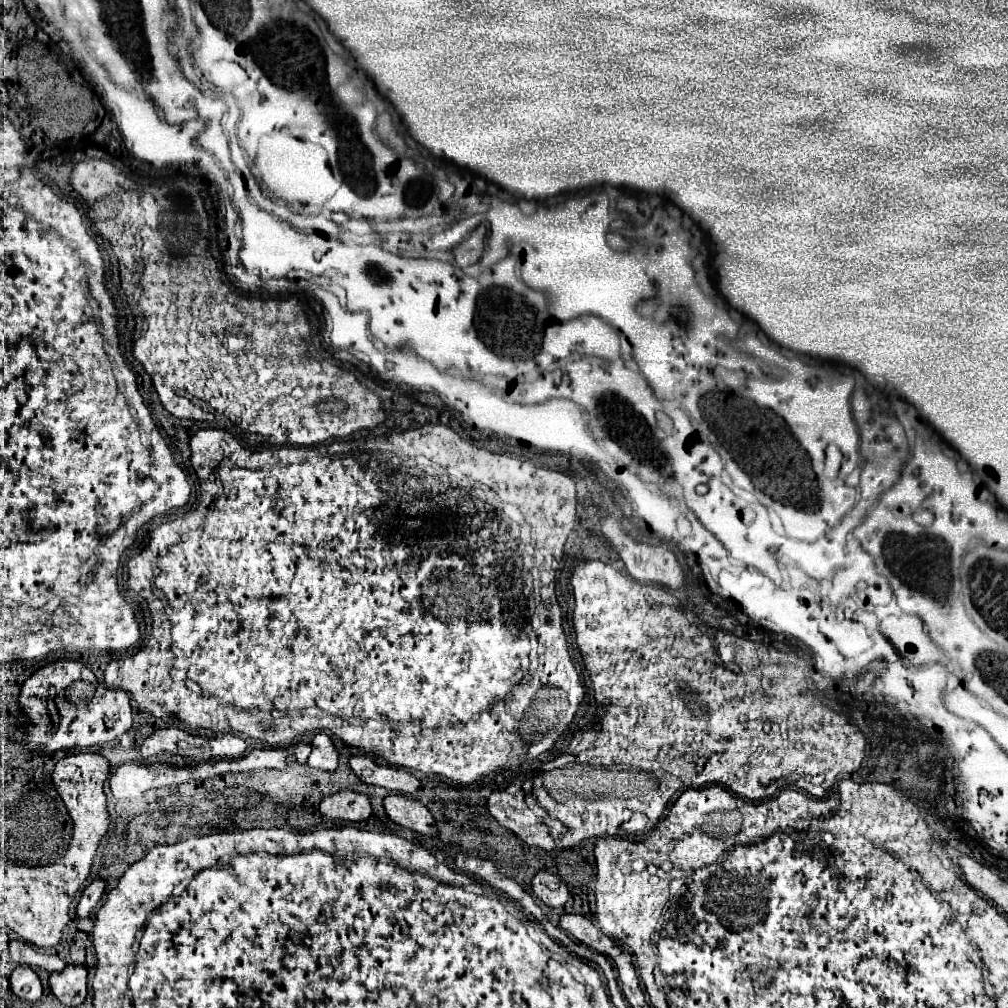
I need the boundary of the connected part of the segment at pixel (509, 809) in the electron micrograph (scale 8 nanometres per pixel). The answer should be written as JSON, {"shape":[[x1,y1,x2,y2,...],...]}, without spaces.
{"shape":[[521,786,511,791,493,791,487,799,487,808,491,816,502,826,511,829,517,837,521,837,527,845,535,845,547,851,555,847,547,829,535,823,533,811,526,810,525,794]]}

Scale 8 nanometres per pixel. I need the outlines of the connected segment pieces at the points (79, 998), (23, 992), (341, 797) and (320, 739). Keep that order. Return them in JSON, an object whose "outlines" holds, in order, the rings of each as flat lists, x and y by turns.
{"outlines":[[[67,965,63,971,51,973,49,985,63,1005,77,1007,87,997,87,969,83,965]],[[17,967,11,975,11,989,17,997,27,1001,37,1001,43,995,39,975,31,967]],[[343,789,333,795,323,797,319,811,329,819,367,821,371,815,371,803,367,795,351,791,351,789]],[[317,733,311,741,313,751,309,755,307,765,315,767,315,769,323,769,323,771,335,771,337,767,337,749,333,745,333,741,329,739,329,735,325,733]]]}

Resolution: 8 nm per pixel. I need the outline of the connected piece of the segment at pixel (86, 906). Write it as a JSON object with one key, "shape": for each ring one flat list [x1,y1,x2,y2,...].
{"shape":[[95,879,95,881,83,891,81,901,79,901,79,905,77,905,77,915,79,915,79,917,89,917,91,909,99,903,99,899,101,899,105,887,107,887,107,883,105,883,103,879]]}

